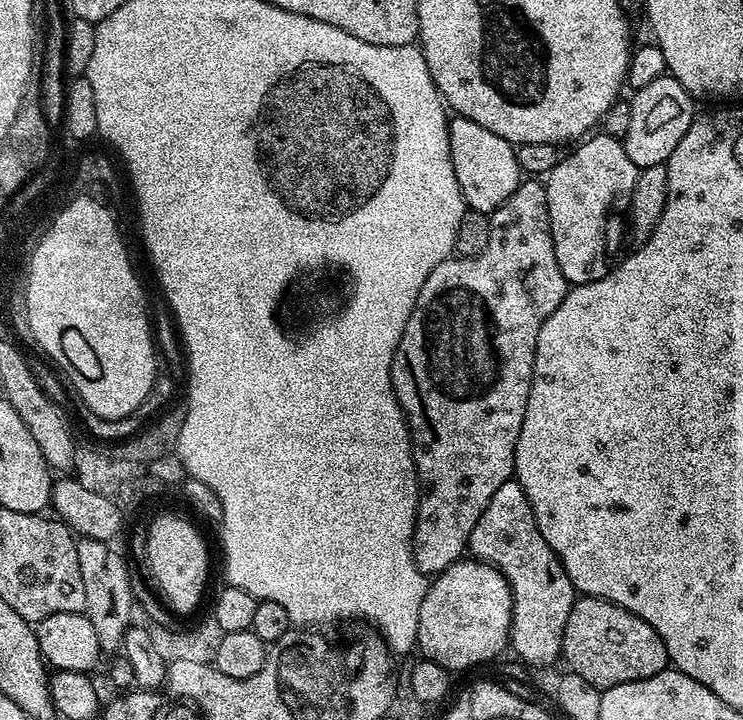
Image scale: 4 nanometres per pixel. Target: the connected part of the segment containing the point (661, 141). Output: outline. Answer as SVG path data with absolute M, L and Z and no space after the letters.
M671 74L654 78L650 86L635 89L633 96L636 97L631 97L630 100L629 132L622 139L626 154L637 169L664 164L670 158L674 146L682 142L682 134L690 130L694 115L693 97L689 96L687 90Z

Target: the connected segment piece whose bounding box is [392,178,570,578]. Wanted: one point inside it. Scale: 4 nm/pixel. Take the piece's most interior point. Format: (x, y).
(462, 372)

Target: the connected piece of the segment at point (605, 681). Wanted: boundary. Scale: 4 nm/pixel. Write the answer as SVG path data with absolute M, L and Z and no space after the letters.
M581 595L566 618L562 660L571 671L601 690L626 682L645 680L665 671L670 661L662 638L642 618L609 600Z

